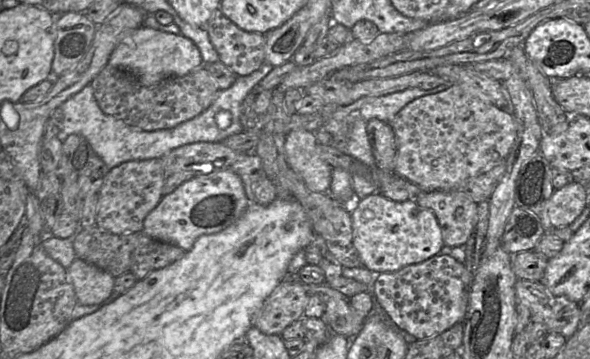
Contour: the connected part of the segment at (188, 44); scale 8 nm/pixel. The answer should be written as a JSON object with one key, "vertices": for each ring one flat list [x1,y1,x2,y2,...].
{"vertices":[[141,26,118,44,108,64,130,71,146,87,155,87,167,78,185,76,204,63,198,47,182,34,175,35]]}

